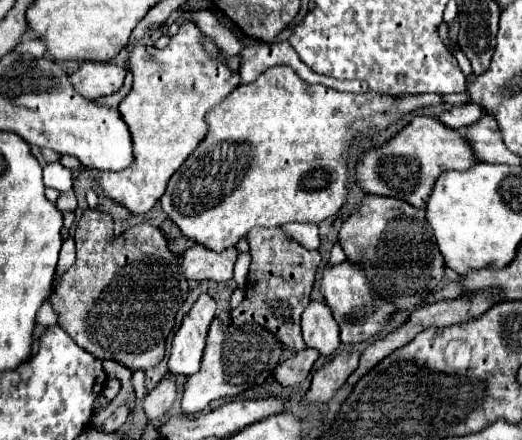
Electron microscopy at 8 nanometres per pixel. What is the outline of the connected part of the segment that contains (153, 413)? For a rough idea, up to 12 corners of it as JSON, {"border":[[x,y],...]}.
{"border":[[170,373],[150,389],[144,413],[150,421],[166,417],[176,399]]}

